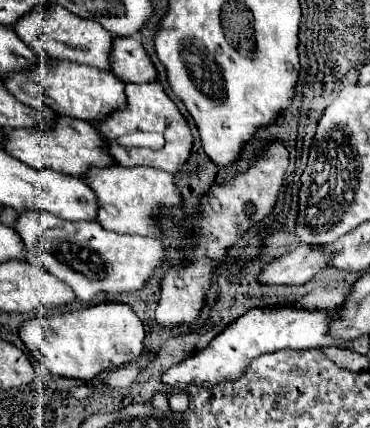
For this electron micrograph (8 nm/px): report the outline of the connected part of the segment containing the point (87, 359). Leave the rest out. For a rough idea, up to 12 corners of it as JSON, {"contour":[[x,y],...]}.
{"contour":[[122,303],[30,319],[20,339],[52,375],[90,381],[136,361]]}

